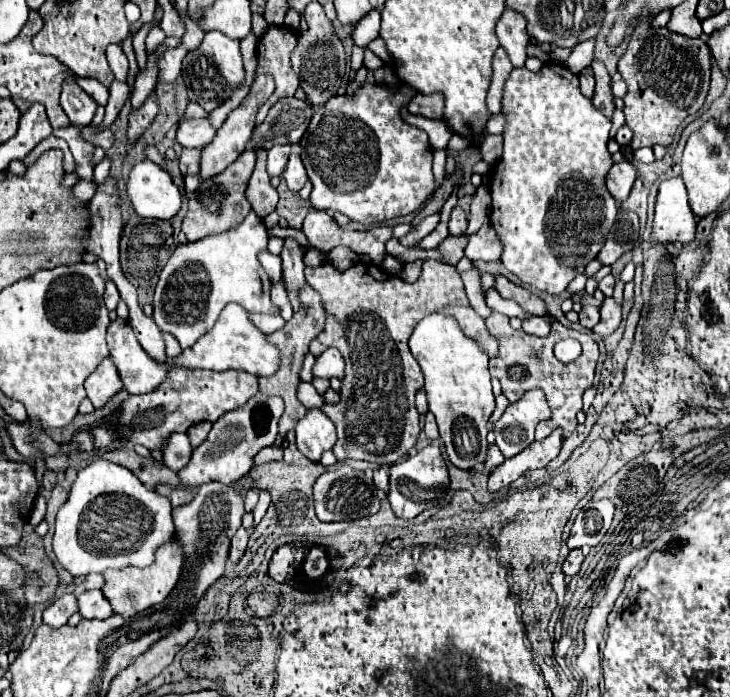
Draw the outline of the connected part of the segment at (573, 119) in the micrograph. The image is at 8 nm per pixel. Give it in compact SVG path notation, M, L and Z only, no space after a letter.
M547 63L547 65L543 65L543 69L539 73L531 73L525 67L523 69L513 69L511 77L505 83L503 113L507 115L507 127L505 127L505 133L503 133L505 149L503 149L501 161L491 171L491 185L489 185L491 197L493 197L491 225L493 225L493 229L497 231L501 243L503 243L501 261L503 261L505 269L515 273L523 283L529 283L535 289L541 289L541 291L547 291L547 293L563 293L567 289L567 285L575 279L575 275L583 273L587 263L597 257L597 253L601 251L601 243L605 243L607 233L609 233L609 229L611 229L611 225L615 223L615 217L617 217L617 201L613 199L613 195L609 195L609 189L605 187L605 175L609 173L609 169L613 165L611 153L607 151L611 119L601 115L601 111L597 111L597 107L593 107L591 99L583 97L583 93L579 91L579 77L575 73L571 73L565 65L559 65L559 63Z

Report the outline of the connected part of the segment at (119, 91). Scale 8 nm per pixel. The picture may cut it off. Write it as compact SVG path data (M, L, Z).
M115 79L115 81L111 83L111 87L109 87L109 101L107 101L107 105L105 105L105 119L103 119L103 123L99 125L101 129L105 129L107 125L111 125L111 123L115 121L115 117L119 115L123 103L127 101L127 97L129 97L129 87L127 87L127 83L121 83L121 81Z

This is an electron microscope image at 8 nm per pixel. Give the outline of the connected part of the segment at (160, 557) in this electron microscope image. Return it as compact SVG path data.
M173 539L173 541L163 543L161 547L157 547L153 565L149 565L145 569L125 567L125 569L117 569L117 571L115 569L103 571L101 575L105 579L105 585L103 585L101 591L109 599L109 603L113 605L113 613L129 619L135 613L141 613L141 611L145 611L145 609L161 603L173 591L173 587L179 581L183 563L185 563L185 551L183 551L179 539Z

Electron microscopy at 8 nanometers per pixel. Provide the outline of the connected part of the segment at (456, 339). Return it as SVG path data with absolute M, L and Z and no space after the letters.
M437 311L417 323L409 347L425 375L429 411L437 419L439 435L445 441L451 463L459 469L483 465L487 453L487 421L495 409L487 369L489 357L475 339L463 335L459 323L451 319L451 315L441 315Z

